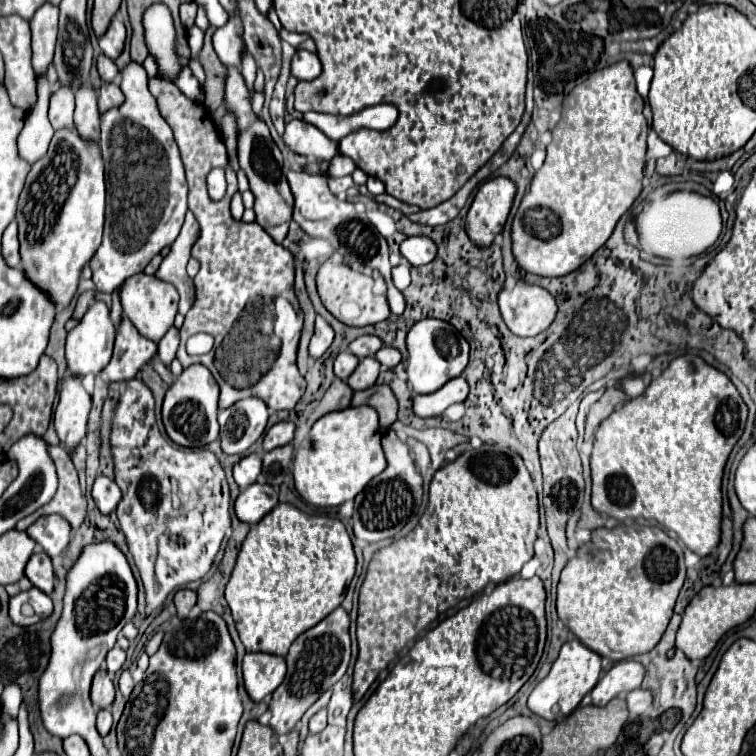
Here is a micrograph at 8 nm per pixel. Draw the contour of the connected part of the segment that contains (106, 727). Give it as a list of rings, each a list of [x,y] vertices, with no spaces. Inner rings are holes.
[[[100,710],[98,712],[98,722],[96,722],[96,728],[98,728],[100,736],[106,736],[110,732],[110,726],[112,726],[112,714],[108,710]]]

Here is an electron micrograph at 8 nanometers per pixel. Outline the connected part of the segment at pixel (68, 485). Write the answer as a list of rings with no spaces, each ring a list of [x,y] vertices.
[[[48,444],[48,452],[58,472],[58,490],[54,500],[46,504],[46,514],[60,514],[72,530],[78,530],[86,518],[86,498],[80,492],[76,468],[64,448]]]

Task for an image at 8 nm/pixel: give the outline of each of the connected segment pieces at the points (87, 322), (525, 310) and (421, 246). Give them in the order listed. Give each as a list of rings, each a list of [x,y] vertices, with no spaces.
[[[92,302],[84,318],[76,328],[68,332],[66,338],[66,364],[68,372],[74,376],[86,376],[86,374],[98,374],[112,356],[112,340],[114,340],[116,328],[110,322],[110,310],[104,302]]]
[[[516,280],[512,290],[502,288],[498,292],[498,306],[506,326],[524,338],[544,332],[556,316],[554,296],[542,286],[526,284],[524,280]]]
[[[410,236],[400,244],[402,256],[412,266],[424,266],[436,258],[436,244],[428,236]]]

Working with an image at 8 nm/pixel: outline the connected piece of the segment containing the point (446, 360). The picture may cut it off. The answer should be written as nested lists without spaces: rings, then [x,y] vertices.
[[[426,318],[414,324],[406,338],[408,344],[408,382],[416,394],[430,394],[448,380],[460,376],[468,364],[468,342],[452,328],[452,324],[440,322],[436,318]]]

